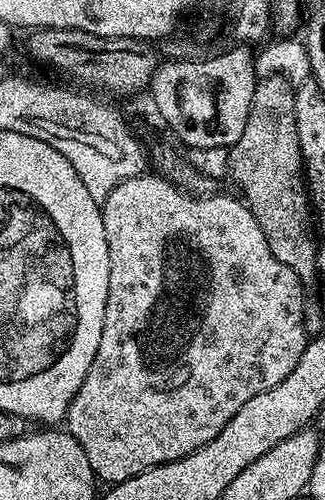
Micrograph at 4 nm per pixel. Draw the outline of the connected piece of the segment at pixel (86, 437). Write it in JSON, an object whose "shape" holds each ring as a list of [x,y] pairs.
{"shape":[[[146,172],[115,184],[107,200],[100,203],[109,249],[109,291],[105,319],[95,360],[91,360],[91,368],[69,405],[67,433],[80,444],[83,452],[87,452],[87,464],[91,464],[94,475],[100,481],[102,478],[105,484],[131,480],[131,476],[139,476],[153,466],[162,466],[194,454],[199,448],[215,440],[215,436],[219,436],[223,428],[227,428],[227,420],[231,420],[231,416],[235,416],[235,412],[239,412],[239,408],[243,408],[247,400],[259,396],[259,392],[267,392],[267,388],[275,388],[279,380],[287,380],[295,364],[299,364],[299,356],[303,356],[305,351],[306,287],[299,276],[295,276],[295,272],[287,268],[287,264],[279,264],[279,260],[275,260],[275,252],[271,252],[267,236],[263,236],[263,228],[259,228],[255,216],[244,201],[237,196],[232,198],[229,194],[217,193],[209,192],[198,196],[160,173]]]}

